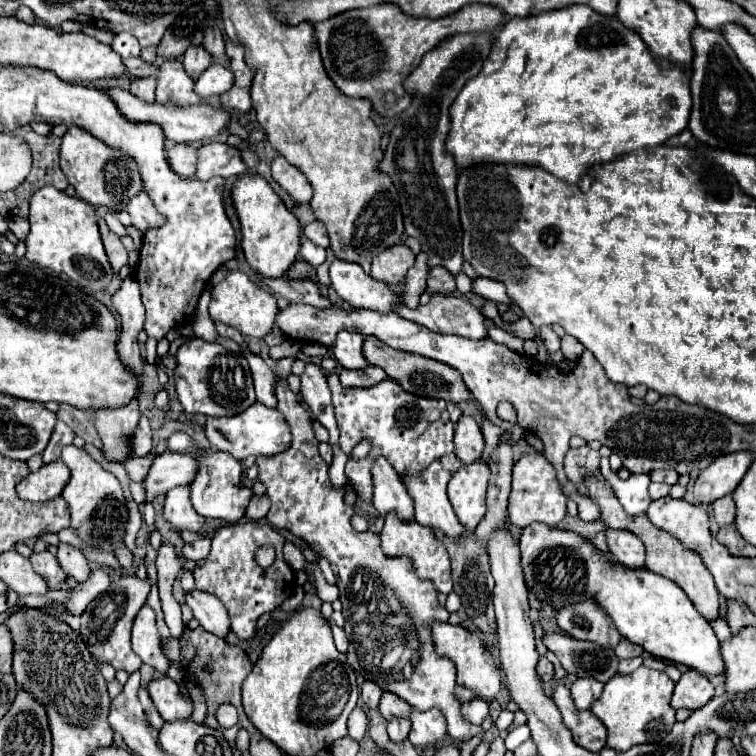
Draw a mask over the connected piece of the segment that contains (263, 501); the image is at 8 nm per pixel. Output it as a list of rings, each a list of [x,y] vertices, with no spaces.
[[[266,494],[264,496],[252,496],[244,518],[246,520],[262,520],[268,514],[268,508],[270,508],[270,500]]]

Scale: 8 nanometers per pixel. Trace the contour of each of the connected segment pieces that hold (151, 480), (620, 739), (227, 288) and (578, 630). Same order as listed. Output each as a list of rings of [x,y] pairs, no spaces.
[[[162,452],[154,456],[154,462],[140,482],[146,492],[146,502],[152,502],[156,496],[164,496],[176,486],[190,484],[194,478],[194,458],[178,452]]]
[[[646,666],[638,668],[634,674],[628,676],[614,676],[604,686],[600,700],[590,706],[590,712],[602,720],[608,730],[606,746],[616,752],[626,752],[636,744],[658,742],[670,734],[676,718],[676,710],[670,706],[670,698],[674,692],[674,682],[668,678],[666,672],[650,670]]]
[[[236,270],[226,276],[224,282],[216,284],[212,288],[212,302],[210,302],[210,318],[214,322],[226,324],[234,330],[238,330],[242,336],[252,336],[252,338],[266,338],[276,322],[278,316],[278,306],[276,298],[264,290],[260,290],[244,272]]]
[[[594,602],[562,608],[556,614],[556,620],[558,626],[576,640],[588,640],[604,648],[616,648],[616,644],[622,640],[612,620],[606,616],[606,612],[602,612],[602,608],[596,608]]]

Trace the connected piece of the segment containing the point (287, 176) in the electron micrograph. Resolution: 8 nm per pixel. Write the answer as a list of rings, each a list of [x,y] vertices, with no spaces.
[[[282,156],[272,160],[272,178],[298,202],[298,204],[308,204],[312,198],[312,188],[310,182]]]

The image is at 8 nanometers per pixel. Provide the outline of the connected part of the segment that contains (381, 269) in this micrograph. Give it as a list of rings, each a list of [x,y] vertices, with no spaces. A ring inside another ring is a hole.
[[[396,244],[394,248],[386,248],[378,256],[374,256],[370,276],[392,286],[406,280],[406,272],[414,264],[414,254],[404,244]]]

